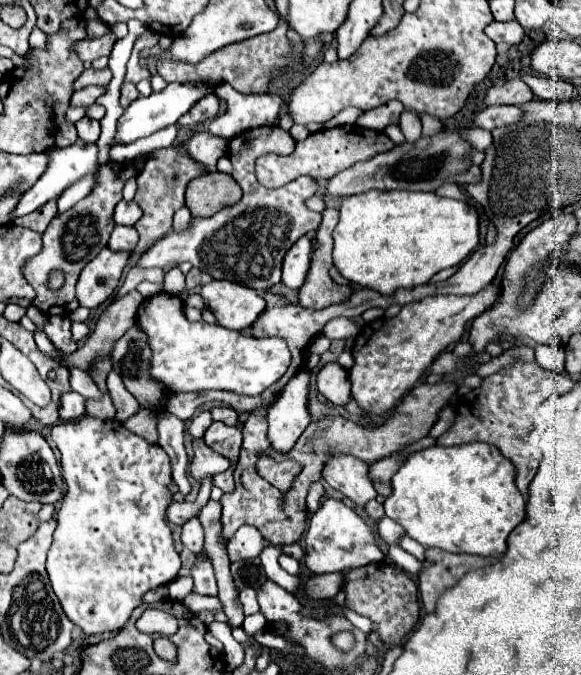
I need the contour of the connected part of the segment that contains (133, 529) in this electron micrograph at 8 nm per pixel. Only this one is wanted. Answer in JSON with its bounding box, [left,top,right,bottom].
[47,416,181,636]

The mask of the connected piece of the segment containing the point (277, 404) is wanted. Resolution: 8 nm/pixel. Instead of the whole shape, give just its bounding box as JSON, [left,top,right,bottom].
[267,370,311,454]

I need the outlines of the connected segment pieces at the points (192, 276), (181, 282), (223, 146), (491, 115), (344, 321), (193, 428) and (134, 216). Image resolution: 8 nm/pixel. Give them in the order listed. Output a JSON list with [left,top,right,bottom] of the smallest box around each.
[[179,268,213,302],[165,268,185,294],[187,130,229,166],[473,106,523,130],[323,318,359,340],[189,412,213,438],[113,200,141,226]]

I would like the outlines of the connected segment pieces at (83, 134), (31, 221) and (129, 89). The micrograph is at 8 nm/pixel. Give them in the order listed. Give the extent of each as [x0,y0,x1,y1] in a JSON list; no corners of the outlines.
[[75,118,99,142],[13,200,57,234],[121,84,139,108]]

